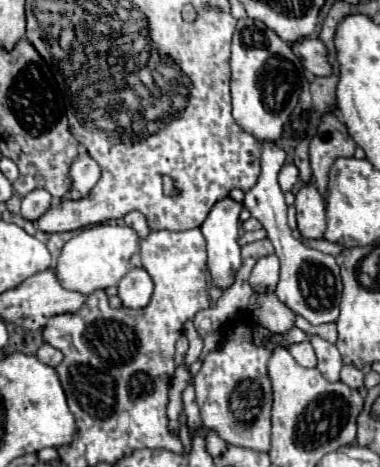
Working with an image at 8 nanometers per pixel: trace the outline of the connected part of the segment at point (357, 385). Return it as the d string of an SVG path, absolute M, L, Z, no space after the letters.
M343 365L341 369L341 381L353 389L361 389L363 387L363 371L351 367L351 365Z

